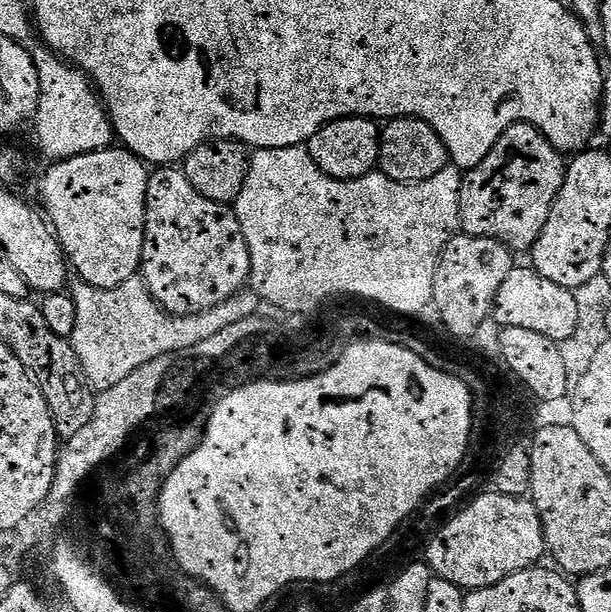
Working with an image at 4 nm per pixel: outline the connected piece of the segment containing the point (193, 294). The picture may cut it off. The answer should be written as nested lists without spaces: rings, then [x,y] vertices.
[[[157,167],[150,172],[147,183],[147,199],[145,200],[145,238],[143,239],[143,251],[141,252],[141,268],[139,276],[149,288],[149,294],[157,300],[161,308],[175,316],[187,316],[192,313],[202,313],[227,299],[234,297],[236,293],[242,292],[246,288],[249,272],[251,271],[251,255],[247,247],[247,239],[243,239],[243,227],[239,227],[236,208],[229,205],[220,205],[195,191],[191,183],[185,178],[184,172],[177,167]]]

